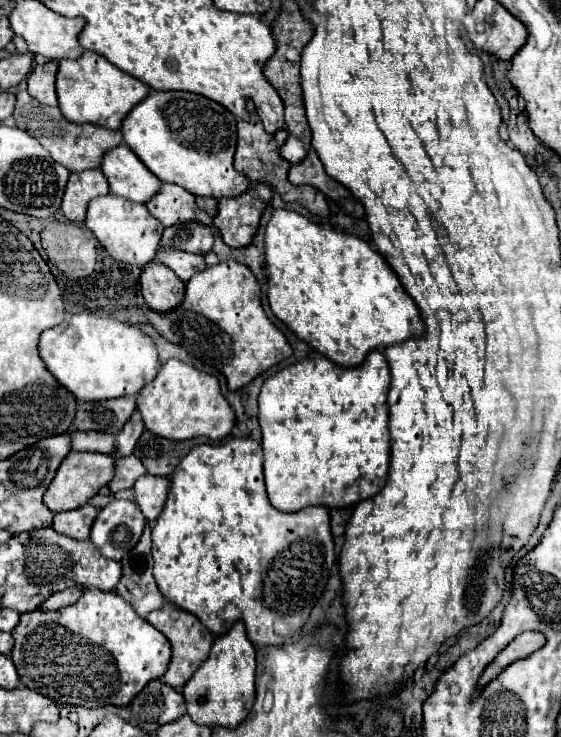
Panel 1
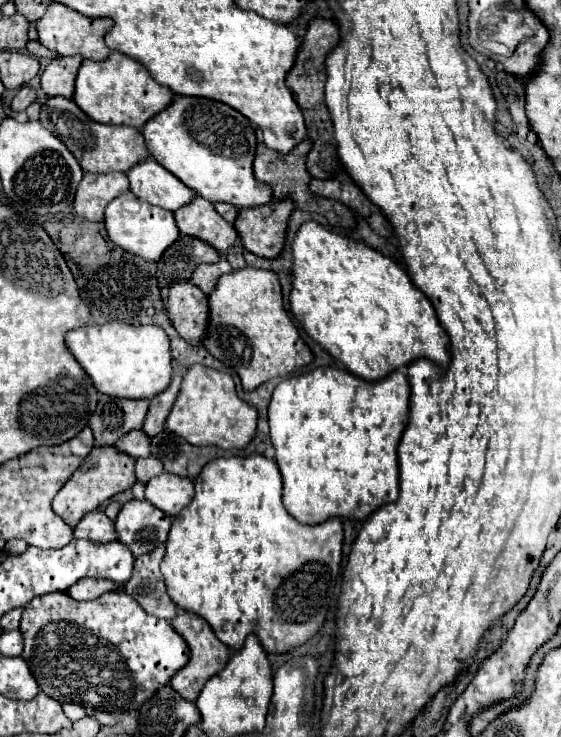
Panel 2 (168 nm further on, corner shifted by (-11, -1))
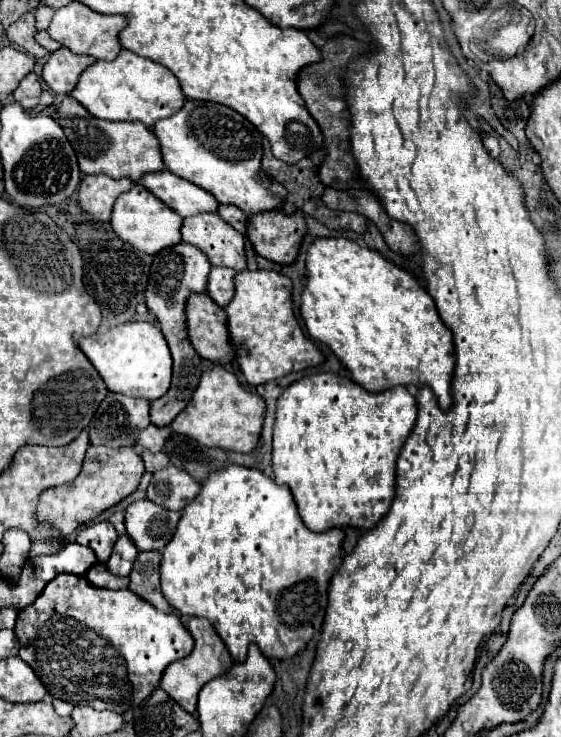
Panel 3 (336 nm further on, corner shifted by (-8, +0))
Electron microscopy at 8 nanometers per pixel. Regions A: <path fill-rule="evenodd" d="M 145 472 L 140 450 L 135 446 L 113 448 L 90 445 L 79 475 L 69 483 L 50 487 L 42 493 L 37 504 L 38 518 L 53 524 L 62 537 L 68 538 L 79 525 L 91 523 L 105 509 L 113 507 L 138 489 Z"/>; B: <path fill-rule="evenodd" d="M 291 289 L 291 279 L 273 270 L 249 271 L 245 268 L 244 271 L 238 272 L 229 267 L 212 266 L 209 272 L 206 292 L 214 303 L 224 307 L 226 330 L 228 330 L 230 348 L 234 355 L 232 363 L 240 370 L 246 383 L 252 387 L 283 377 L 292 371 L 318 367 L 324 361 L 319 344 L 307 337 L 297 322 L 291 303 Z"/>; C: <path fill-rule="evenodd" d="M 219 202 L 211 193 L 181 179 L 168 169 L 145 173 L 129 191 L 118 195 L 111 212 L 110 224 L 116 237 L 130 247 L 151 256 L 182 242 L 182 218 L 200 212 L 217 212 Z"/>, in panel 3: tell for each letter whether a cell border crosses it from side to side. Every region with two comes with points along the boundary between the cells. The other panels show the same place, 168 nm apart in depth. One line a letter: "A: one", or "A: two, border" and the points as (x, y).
A: one
B: two, border (237, 271), (233, 278), (231, 298), (224, 308)
C: two, border (135, 183), (150, 191), (181, 218)

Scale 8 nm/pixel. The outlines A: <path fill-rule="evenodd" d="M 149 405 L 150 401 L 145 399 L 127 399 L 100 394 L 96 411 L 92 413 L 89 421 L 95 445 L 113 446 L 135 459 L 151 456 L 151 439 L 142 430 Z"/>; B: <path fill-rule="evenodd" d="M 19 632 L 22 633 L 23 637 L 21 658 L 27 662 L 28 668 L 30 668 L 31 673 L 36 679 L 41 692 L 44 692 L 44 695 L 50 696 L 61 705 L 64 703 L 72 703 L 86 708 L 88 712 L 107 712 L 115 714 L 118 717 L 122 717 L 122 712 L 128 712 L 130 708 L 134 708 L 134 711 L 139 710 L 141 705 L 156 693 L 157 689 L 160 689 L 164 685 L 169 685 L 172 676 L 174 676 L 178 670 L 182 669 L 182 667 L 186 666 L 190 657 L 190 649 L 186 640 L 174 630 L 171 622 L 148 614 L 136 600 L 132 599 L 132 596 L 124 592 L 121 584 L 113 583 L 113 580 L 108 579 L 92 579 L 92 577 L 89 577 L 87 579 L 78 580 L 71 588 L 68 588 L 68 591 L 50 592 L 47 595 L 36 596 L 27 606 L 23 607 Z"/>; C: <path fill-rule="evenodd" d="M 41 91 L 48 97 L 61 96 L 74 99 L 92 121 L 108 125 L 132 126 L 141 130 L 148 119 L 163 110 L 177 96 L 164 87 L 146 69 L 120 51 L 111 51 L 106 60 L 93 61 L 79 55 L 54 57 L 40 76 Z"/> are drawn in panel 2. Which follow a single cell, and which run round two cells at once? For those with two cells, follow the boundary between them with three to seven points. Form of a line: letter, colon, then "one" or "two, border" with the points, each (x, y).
A: two, border (141, 429), (128, 431), (114, 444), (115, 446)
B: two, border (122, 588), (106, 591), (93, 599), (85, 600), (73, 599), (67, 591)
C: two, border (85, 59), (77, 69), (73, 98)

